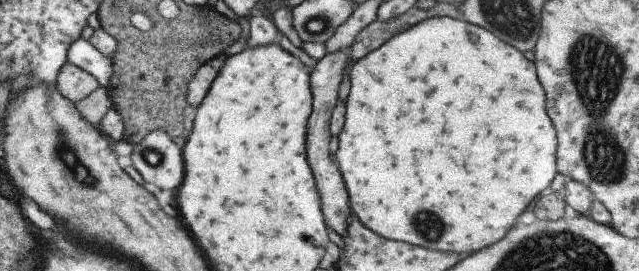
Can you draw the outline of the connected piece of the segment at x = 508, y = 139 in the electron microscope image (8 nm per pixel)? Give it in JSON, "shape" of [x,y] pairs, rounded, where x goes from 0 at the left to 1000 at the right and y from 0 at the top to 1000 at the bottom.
{"shape":[[[681,63],[657,81],[634,118],[618,129],[584,192],[552,229],[546,258],[548,343],[541,362],[543,450],[531,506],[527,554],[532,613],[543,701],[548,716],[551,782],[576,834],[603,878],[665,908],[671,923],[740,937],[756,923],[797,863],[806,804],[825,768],[825,753],[869,653],[869,483],[850,384],[853,354],[847,310],[837,288],[837,251],[815,192],[778,140],[772,114],[709,63]]]}

